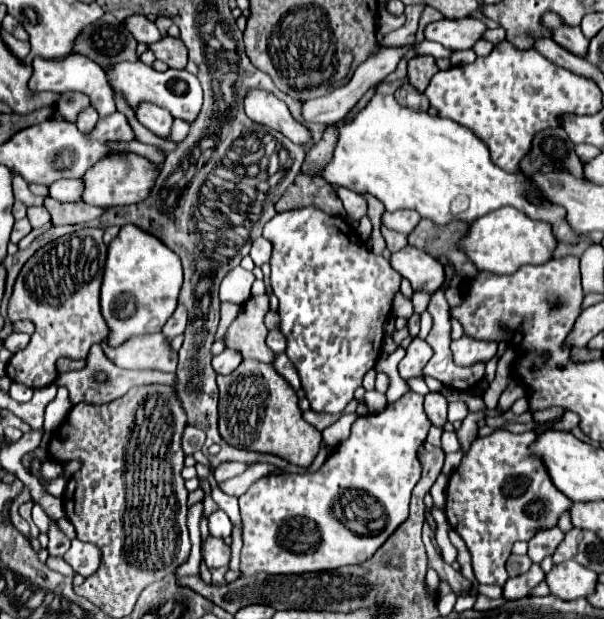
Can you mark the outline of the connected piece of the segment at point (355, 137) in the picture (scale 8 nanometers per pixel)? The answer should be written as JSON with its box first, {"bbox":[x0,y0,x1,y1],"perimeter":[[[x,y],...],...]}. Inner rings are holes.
{"bbox":[321,93,577,243],"perimeter":[[[375,93],[371,101],[357,115],[353,115],[353,119],[339,121],[335,127],[339,131],[339,139],[335,143],[337,151],[333,153],[333,157],[321,171],[321,177],[329,181],[331,185],[347,187],[357,193],[369,193],[377,197],[385,205],[387,211],[415,209],[421,217],[427,217],[435,221],[437,225],[445,225],[453,219],[471,223],[479,219],[479,215],[487,215],[501,207],[513,207],[513,209],[527,213],[533,219],[537,217],[537,219],[549,221],[553,225],[553,233],[557,241],[567,241],[567,243],[577,241],[577,235],[565,223],[565,209],[557,205],[547,205],[547,203],[543,205],[529,203],[525,195],[531,191],[531,181],[527,181],[521,175],[505,173],[503,169],[493,165],[493,161],[489,159],[487,145],[483,145],[481,139],[473,135],[473,131],[457,125],[451,119],[431,117],[429,113],[413,111],[409,107],[399,105],[393,95]],[[459,201],[465,201],[463,211],[459,211]]]}

